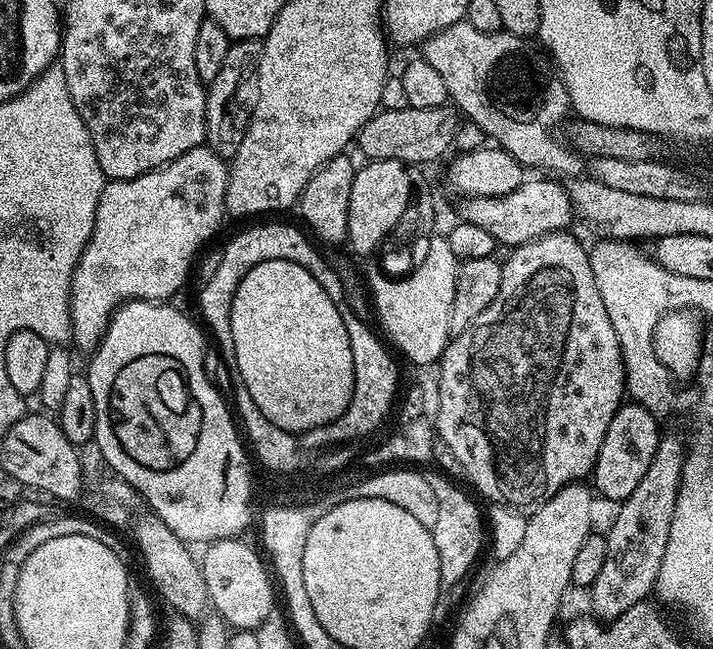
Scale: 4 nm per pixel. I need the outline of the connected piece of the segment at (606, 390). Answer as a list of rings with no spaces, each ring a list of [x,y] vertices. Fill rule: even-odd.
[[[561,230],[558,232],[547,232],[545,236],[540,236],[537,240],[531,240],[525,244],[517,244],[511,249],[512,252],[502,264],[502,286],[498,286],[498,294],[494,294],[494,302],[490,302],[490,306],[486,306],[486,310],[482,310],[482,314],[478,314],[478,318],[474,318],[474,322],[470,322],[466,330],[455,333],[449,339],[448,345],[444,347],[444,354],[438,361],[438,369],[440,368],[440,401],[436,404],[436,416],[434,415],[434,427],[438,433],[439,439],[442,441],[443,447],[451,453],[451,459],[457,464],[460,463],[462,471],[468,475],[468,480],[490,500],[493,505],[511,506],[516,510],[524,510],[527,504],[531,506],[539,505],[541,502],[551,498],[554,494],[558,494],[558,490],[562,490],[567,484],[575,484],[583,481],[585,478],[591,477],[593,468],[596,467],[596,459],[598,458],[598,450],[602,450],[602,438],[606,438],[606,430],[610,426],[610,422],[614,418],[614,414],[620,409],[620,405],[625,403],[625,375],[626,365],[623,354],[620,351],[618,334],[615,333],[614,326],[611,325],[610,317],[606,312],[605,303],[602,302],[602,294],[598,294],[598,282],[594,282],[594,270],[590,270],[590,262],[588,261],[589,249],[583,248],[574,237],[571,231]],[[534,306],[544,306],[540,308],[540,320],[534,322]]]

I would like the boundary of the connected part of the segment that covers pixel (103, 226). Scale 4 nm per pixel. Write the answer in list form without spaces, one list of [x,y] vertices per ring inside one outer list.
[[[207,146],[186,150],[168,164],[153,172],[129,180],[108,180],[100,191],[98,210],[94,218],[94,230],[82,250],[72,275],[70,318],[72,319],[73,345],[77,344],[85,354],[100,347],[104,331],[116,314],[116,309],[129,300],[164,302],[184,284],[188,271],[193,271],[194,261],[201,255],[204,243],[226,220],[224,195],[228,185],[229,165],[210,151]]]

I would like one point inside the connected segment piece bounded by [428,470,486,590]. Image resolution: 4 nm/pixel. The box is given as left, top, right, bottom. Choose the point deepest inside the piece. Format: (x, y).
(459, 531)

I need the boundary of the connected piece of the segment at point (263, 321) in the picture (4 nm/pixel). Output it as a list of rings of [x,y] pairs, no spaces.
[[[258,262],[258,266],[242,278],[230,306],[230,330],[234,333],[239,383],[244,384],[258,409],[274,426],[303,434],[337,420],[346,410],[354,390],[354,361],[340,307],[330,302],[330,294],[316,288],[312,275],[304,270],[300,272],[295,262]]]

